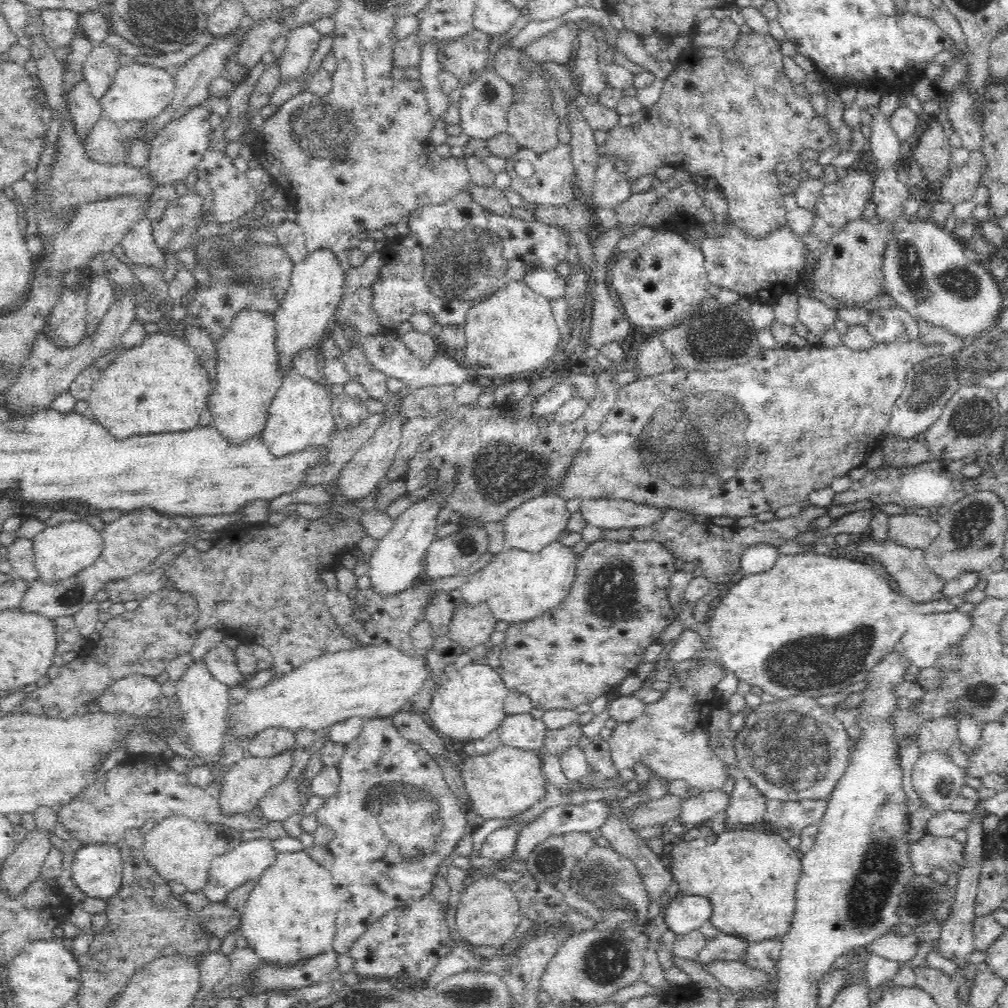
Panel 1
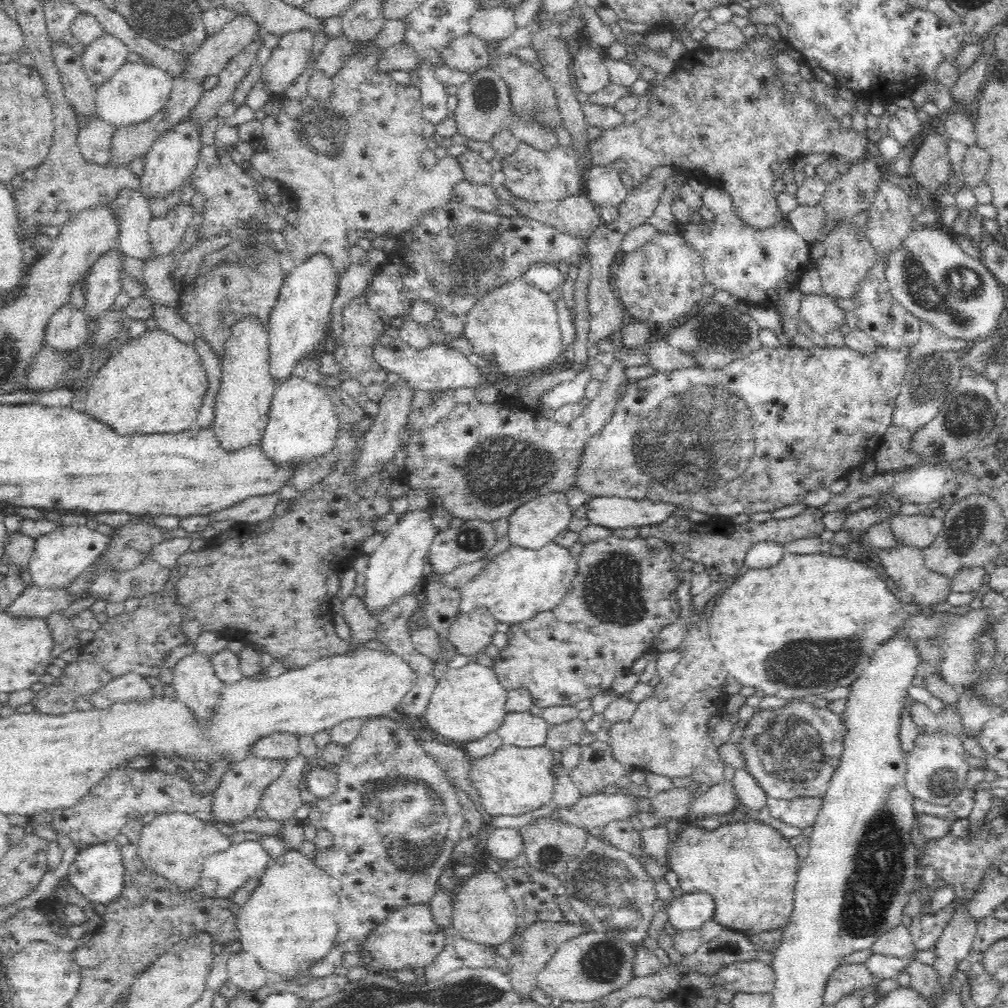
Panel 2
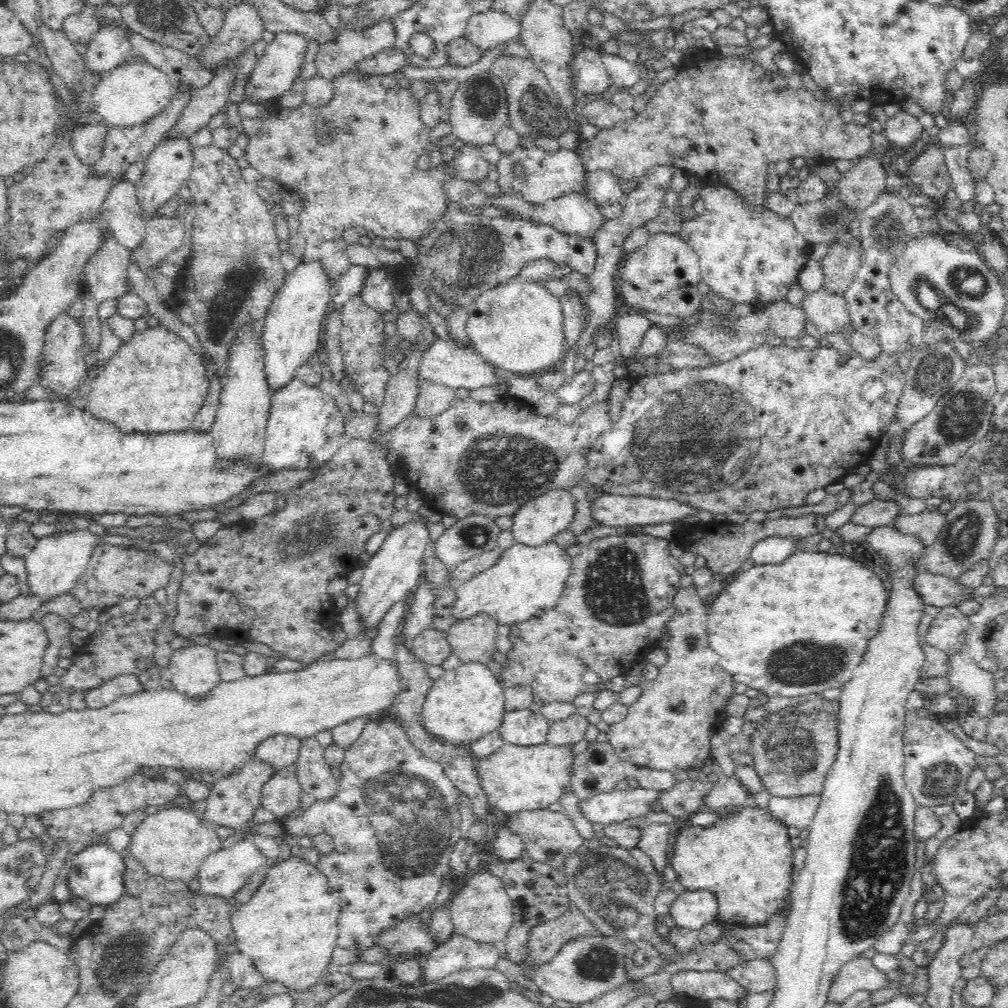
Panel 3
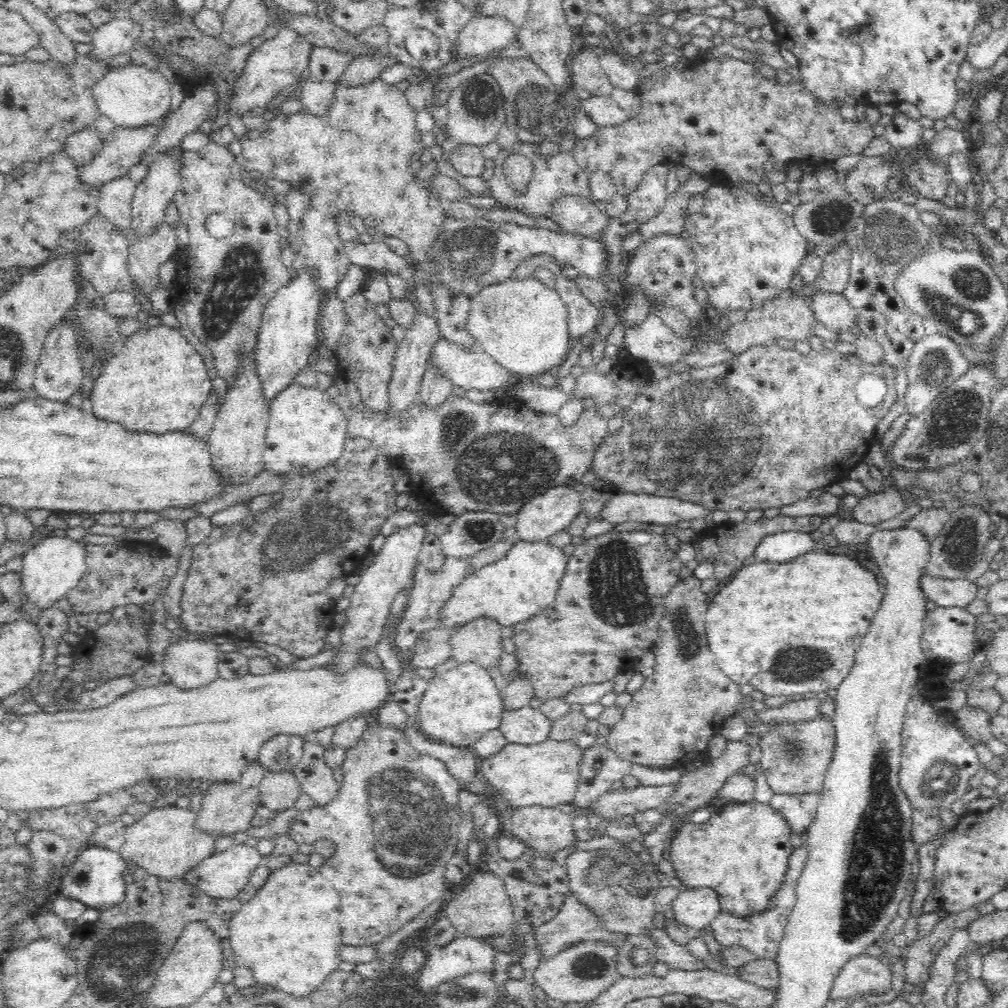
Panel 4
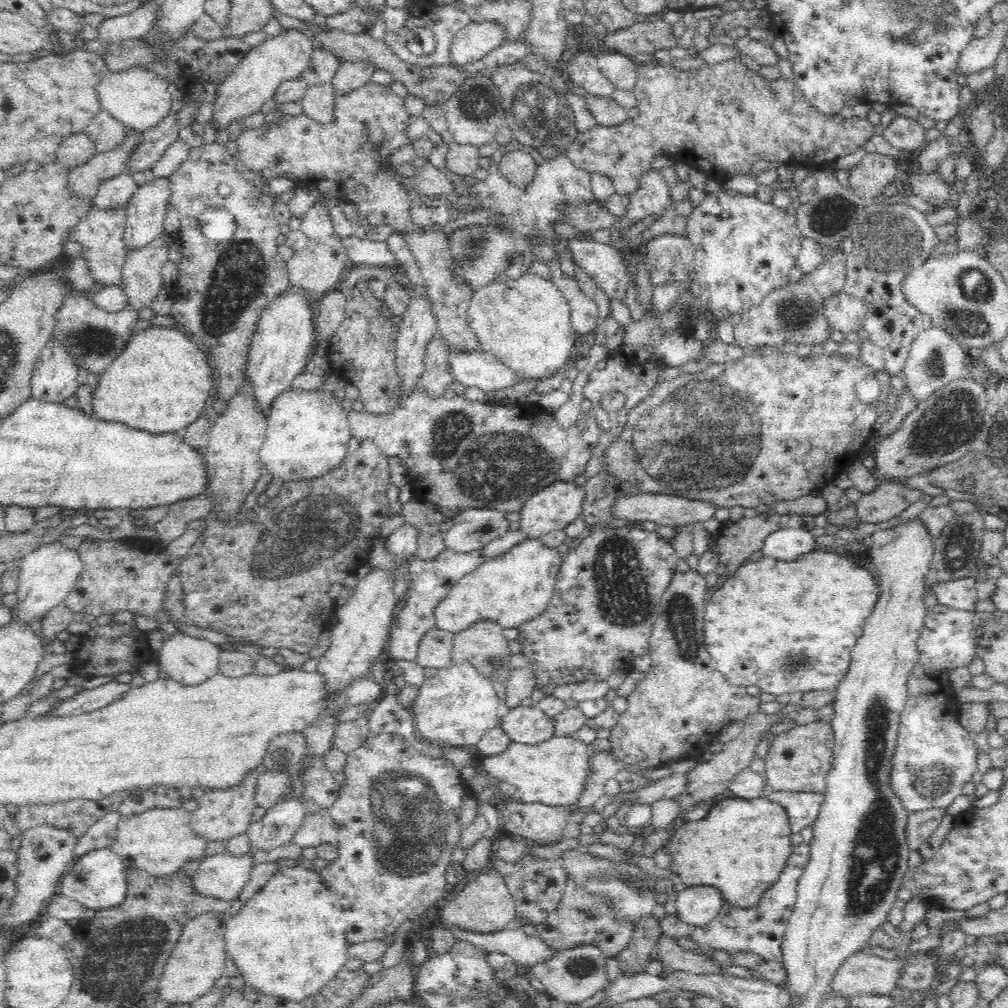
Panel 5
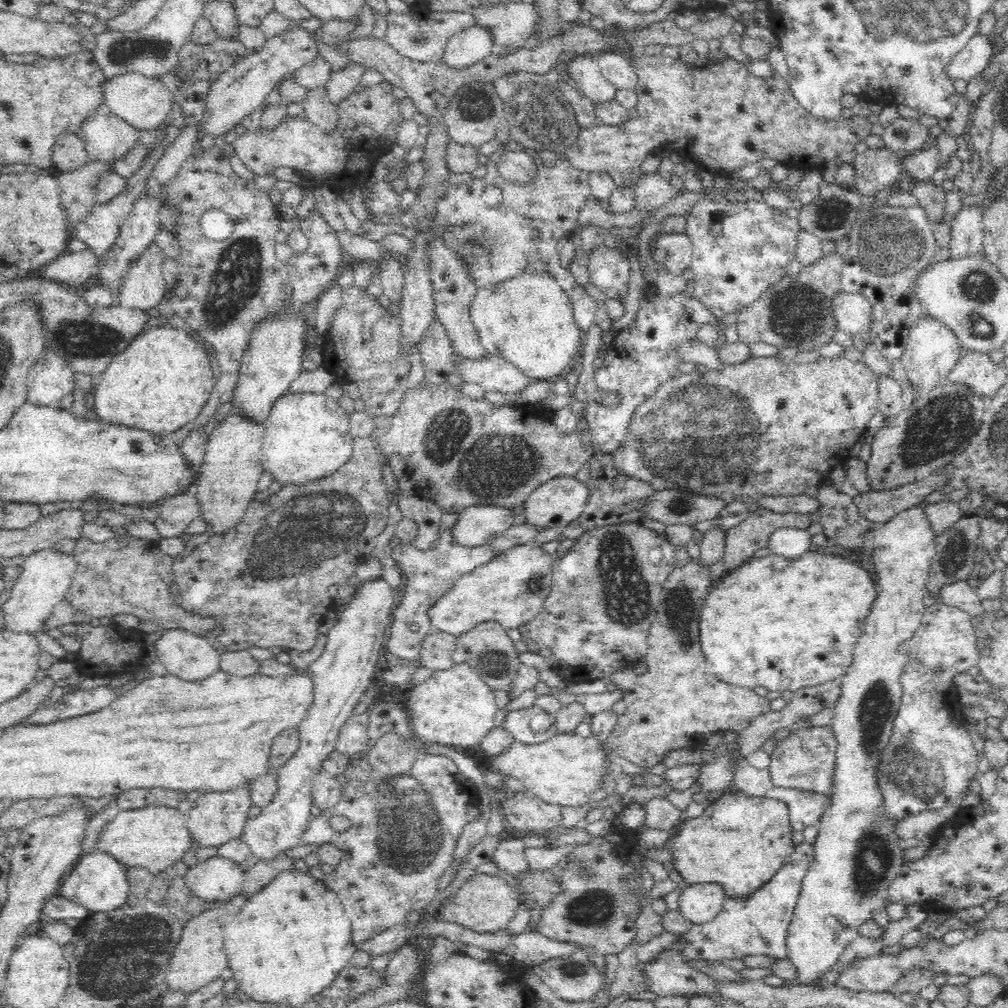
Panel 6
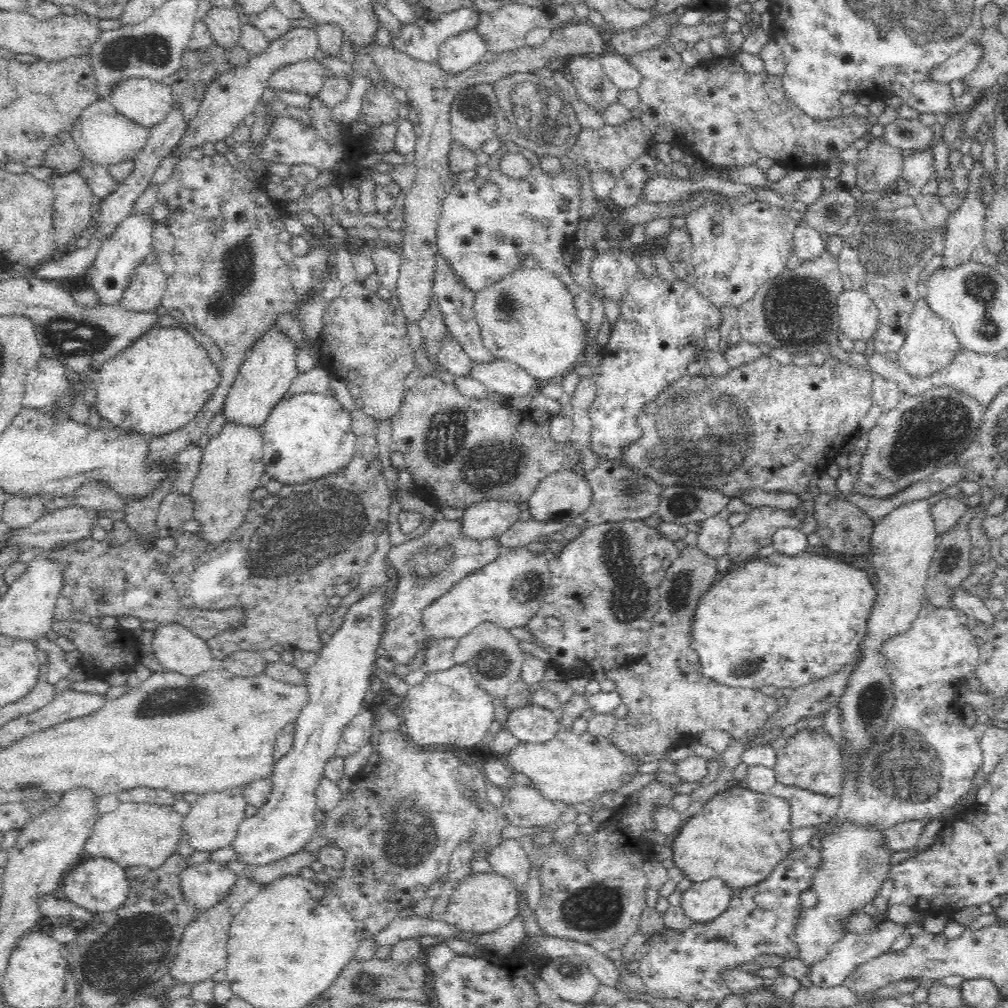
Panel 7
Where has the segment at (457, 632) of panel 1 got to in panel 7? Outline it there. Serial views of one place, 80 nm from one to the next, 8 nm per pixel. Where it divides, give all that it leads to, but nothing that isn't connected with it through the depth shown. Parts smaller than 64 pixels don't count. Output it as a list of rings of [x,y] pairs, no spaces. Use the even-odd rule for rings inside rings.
[[[484,622],[472,629],[470,634],[459,640],[453,659],[456,665],[465,664],[471,668],[475,681],[493,699],[499,698],[508,714],[532,704],[532,685],[522,680],[524,650],[520,648],[520,640],[516,639],[506,628]]]

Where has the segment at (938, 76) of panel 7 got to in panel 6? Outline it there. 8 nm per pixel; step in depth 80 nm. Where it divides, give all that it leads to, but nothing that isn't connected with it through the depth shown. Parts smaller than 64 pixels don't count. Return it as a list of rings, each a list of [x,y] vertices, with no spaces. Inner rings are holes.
[[[976,34],[969,43],[958,52],[944,68],[943,74],[952,81],[970,81],[989,64],[992,47],[989,35]]]

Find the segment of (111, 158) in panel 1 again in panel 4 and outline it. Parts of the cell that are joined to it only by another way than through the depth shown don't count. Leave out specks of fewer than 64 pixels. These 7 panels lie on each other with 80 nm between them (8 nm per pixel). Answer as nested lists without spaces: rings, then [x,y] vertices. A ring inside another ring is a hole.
[[[92,127],[86,128],[81,132],[72,134],[64,144],[61,152],[66,159],[74,161],[76,166],[88,164],[94,155],[103,147],[98,134]]]

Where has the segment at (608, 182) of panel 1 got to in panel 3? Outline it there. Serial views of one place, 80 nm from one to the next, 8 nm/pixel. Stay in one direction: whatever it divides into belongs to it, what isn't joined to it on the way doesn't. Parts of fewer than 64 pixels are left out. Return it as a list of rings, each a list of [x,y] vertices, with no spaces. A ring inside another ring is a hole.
[[[612,171],[587,173],[586,188],[588,188],[586,196],[599,206],[610,205],[623,200],[624,197]]]

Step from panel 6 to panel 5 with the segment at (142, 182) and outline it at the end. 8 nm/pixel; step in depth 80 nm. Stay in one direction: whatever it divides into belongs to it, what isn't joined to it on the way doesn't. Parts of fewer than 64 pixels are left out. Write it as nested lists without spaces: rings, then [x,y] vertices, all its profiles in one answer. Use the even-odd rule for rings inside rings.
[[[134,195],[124,204],[112,209],[96,209],[92,206],[89,212],[82,216],[70,230],[70,239],[81,244],[82,255],[88,259],[97,286],[108,284],[119,285],[122,268],[126,260],[122,234],[127,219],[128,208]]]

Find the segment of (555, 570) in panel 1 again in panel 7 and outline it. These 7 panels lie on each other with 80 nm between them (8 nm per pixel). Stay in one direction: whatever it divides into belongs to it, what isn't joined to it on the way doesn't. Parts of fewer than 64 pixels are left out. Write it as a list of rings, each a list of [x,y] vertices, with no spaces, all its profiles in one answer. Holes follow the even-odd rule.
[[[510,547],[495,562],[484,566],[478,572],[466,576],[464,580],[440,596],[421,613],[421,628],[424,637],[412,664],[396,666],[389,659],[378,656],[375,666],[385,672],[392,672],[405,682],[406,675],[425,667],[427,648],[444,639],[460,640],[472,632],[473,628],[488,622],[500,628],[526,627],[534,614],[541,608],[550,589],[550,572],[546,554],[536,555],[527,547]]]

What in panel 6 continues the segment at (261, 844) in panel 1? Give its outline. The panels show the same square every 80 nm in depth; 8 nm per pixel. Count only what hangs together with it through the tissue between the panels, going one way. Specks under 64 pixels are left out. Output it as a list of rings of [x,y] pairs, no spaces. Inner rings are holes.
[[[218,854],[188,867],[184,884],[203,902],[222,902],[242,888],[242,870],[238,863]]]

